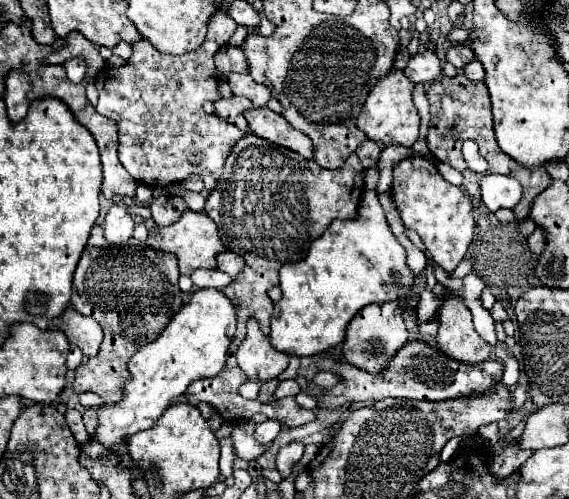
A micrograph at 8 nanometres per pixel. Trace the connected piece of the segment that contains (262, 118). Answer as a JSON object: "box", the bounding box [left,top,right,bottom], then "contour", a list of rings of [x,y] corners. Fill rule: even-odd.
{"box":[244,106,314,158],"contour":[[[264,106],[264,108],[250,108],[246,110],[244,116],[248,120],[252,134],[266,138],[278,146],[290,148],[302,154],[304,158],[312,158],[312,148],[314,148],[312,140],[306,134],[302,134],[300,130],[296,130],[294,126],[290,126],[286,118],[280,116],[278,112]]]}

